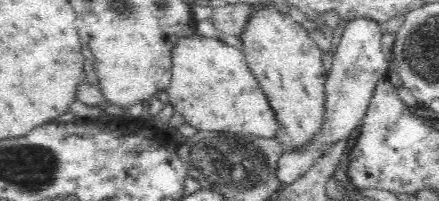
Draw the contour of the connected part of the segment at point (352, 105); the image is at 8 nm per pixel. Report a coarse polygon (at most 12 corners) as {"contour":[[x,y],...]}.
{"contour":[[347,19],[326,78],[324,123],[275,177],[303,177],[362,125],[388,69],[384,23]]}

